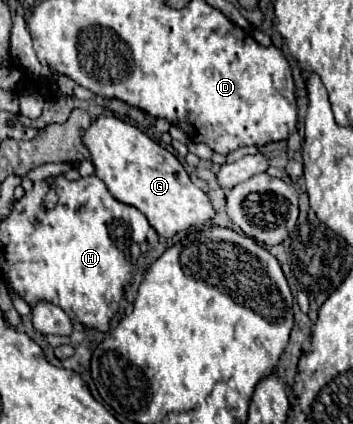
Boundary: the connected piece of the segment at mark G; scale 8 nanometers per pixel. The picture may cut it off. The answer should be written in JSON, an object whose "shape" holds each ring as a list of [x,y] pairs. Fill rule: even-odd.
{"shape":[[[106,115],[90,125],[84,133],[84,143],[92,155],[96,177],[106,183],[108,191],[118,201],[140,209],[160,237],[174,237],[176,233],[200,227],[214,217],[208,195],[190,181],[182,163],[140,129],[114,115]]]}

